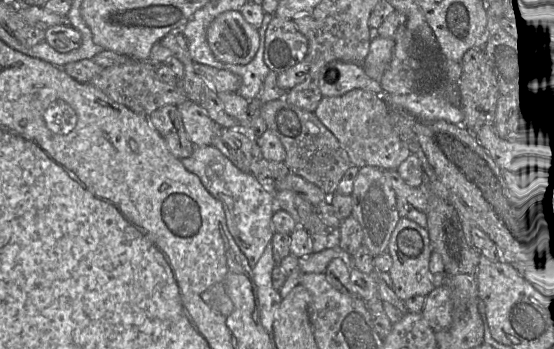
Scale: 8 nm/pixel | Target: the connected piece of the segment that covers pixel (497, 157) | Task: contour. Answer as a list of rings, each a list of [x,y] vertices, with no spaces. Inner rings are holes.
[[[494,125],[482,126],[475,136],[501,169],[514,168],[524,174],[530,169],[528,153],[521,140],[501,138]]]

